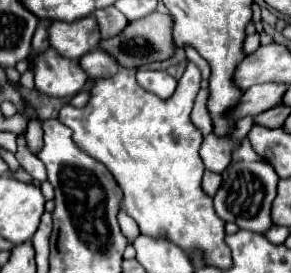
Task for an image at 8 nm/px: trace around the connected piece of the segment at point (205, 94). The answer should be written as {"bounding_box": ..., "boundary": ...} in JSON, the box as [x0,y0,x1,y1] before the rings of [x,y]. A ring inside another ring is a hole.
{"bounding_box":[191,91,213,135],"boundary":[[[199,91],[199,95],[195,97],[193,113],[191,113],[193,123],[203,131],[203,135],[213,131],[213,121],[211,121],[209,109],[207,109],[207,99],[209,99],[209,91]]]}

